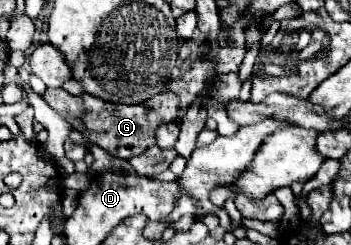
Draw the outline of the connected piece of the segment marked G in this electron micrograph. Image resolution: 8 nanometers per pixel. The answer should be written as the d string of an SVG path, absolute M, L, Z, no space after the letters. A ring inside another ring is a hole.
M47 88L41 96L45 104L49 104L59 116L63 116L75 130L79 130L89 142L101 146L111 156L129 160L131 156L143 154L149 146L157 144L155 132L159 126L169 124L175 120L179 108L177 96L169 90L149 98L149 102L141 104L125 104L125 106L113 106L113 102L101 102L101 98L93 98L91 94L71 96L63 88Z

